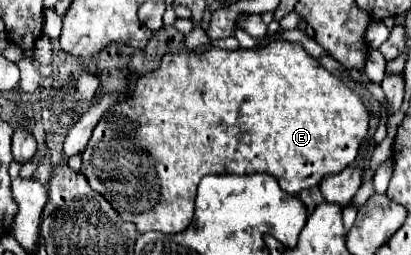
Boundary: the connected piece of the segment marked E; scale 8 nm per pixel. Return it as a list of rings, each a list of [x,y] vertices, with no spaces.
[[[274,41],[274,43],[266,45],[266,47],[236,49],[236,51],[224,51],[224,49],[212,47],[210,51],[202,53],[202,57],[196,55],[196,53],[186,53],[186,51],[164,55],[160,67],[156,71],[150,71],[150,73],[138,77],[132,95],[128,99],[120,101],[120,103],[114,103],[112,107],[114,107],[114,111],[110,109],[98,121],[96,129],[92,131],[88,147],[82,153],[82,173],[88,179],[88,185],[94,191],[98,191],[114,207],[114,211],[124,221],[136,225],[138,233],[146,233],[146,231],[152,231],[152,229],[160,231],[160,233],[182,233],[188,227],[188,223],[192,223],[192,219],[194,219],[196,187],[198,187],[200,179],[206,177],[206,175],[270,173],[270,175],[274,175],[278,179],[278,183],[280,183],[280,187],[284,191],[288,191],[292,195],[298,195],[298,191],[318,185],[326,175],[340,173],[342,169],[352,165],[352,161],[358,155],[360,143],[368,133],[368,121],[370,121],[368,111],[362,105],[360,97],[340,77],[326,71],[298,43],[290,43],[290,41]]]

